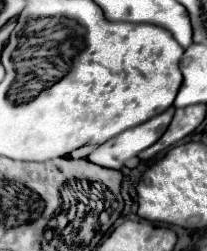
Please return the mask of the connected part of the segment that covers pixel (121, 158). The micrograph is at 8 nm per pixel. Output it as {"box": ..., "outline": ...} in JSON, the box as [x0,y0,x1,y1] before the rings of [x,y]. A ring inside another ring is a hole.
{"box":[87,107,175,169],"outline":[[[169,107],[161,115],[155,115],[153,119],[145,121],[143,125],[123,131],[121,135],[99,145],[87,159],[101,167],[121,169],[127,159],[131,159],[137,153],[141,153],[143,149],[151,147],[165,133],[165,129],[169,127],[169,123],[173,119],[173,111],[175,111],[175,107]]]}

